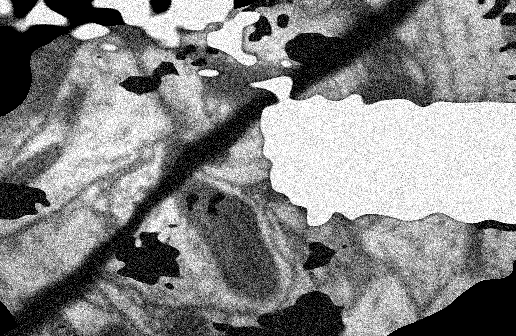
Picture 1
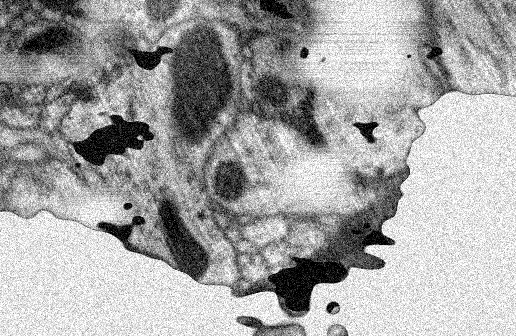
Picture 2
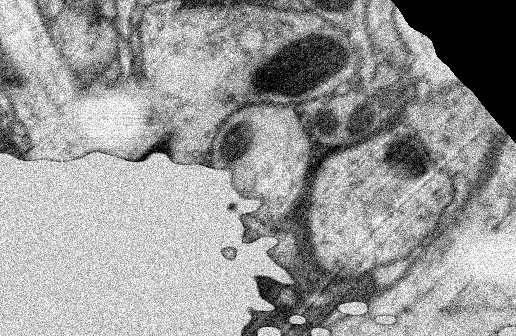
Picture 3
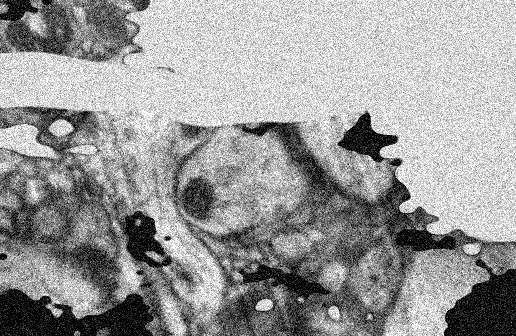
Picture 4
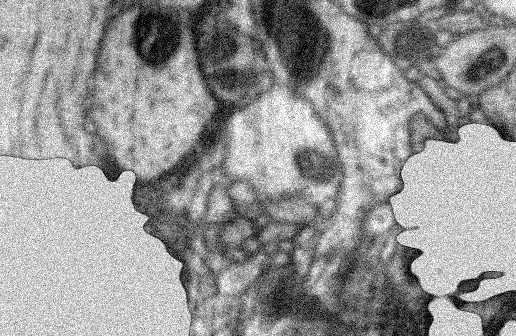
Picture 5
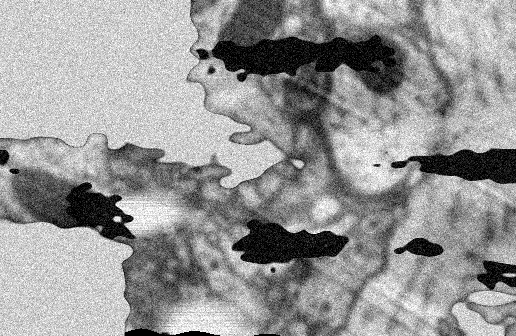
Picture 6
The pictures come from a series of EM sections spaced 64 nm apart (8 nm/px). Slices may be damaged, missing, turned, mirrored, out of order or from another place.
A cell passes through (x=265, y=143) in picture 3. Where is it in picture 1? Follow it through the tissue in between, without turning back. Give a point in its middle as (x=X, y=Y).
(x=252, y=151)

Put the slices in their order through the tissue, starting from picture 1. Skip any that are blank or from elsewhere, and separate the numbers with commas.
1, 2, 3, 4, 5, 6

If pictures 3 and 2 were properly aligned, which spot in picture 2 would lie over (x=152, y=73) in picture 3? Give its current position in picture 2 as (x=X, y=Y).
(x=120, y=187)

